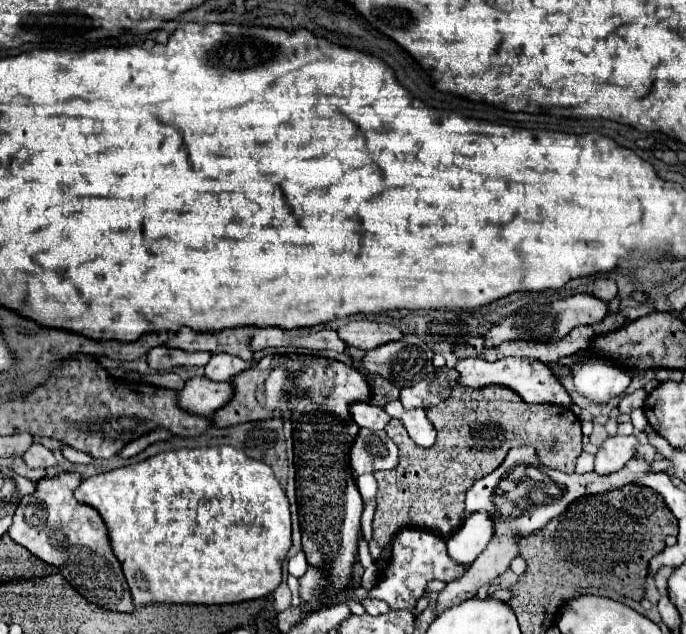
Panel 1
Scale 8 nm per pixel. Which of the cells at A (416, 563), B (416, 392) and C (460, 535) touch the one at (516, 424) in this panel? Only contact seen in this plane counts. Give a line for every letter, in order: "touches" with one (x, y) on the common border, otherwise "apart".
A: touches (416, 527)
B: touches (443, 399)
C: touches (458, 527)

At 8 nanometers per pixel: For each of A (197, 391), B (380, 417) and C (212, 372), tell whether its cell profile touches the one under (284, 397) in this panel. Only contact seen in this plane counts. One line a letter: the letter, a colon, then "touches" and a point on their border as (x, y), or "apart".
A: touches (227, 402)
B: touches (351, 414)
C: touches (243, 371)

